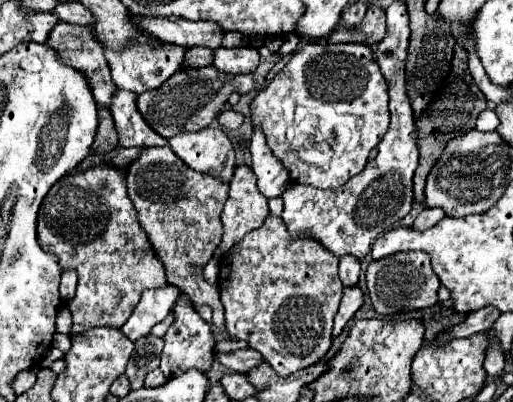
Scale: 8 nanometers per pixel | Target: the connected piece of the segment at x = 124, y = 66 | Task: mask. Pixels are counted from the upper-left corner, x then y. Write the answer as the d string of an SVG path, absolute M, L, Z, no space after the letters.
M152 39L152 41L146 41L146 43L130 41L126 45L126 49L122 49L122 51L106 49L106 45L102 41L100 41L100 45L104 49L104 57L108 61L108 67L110 67L110 73L112 73L112 81L116 83L116 87L134 91L138 95L162 85L174 71L180 69L182 57L186 53L186 47L172 45L172 43L162 43L158 39Z

